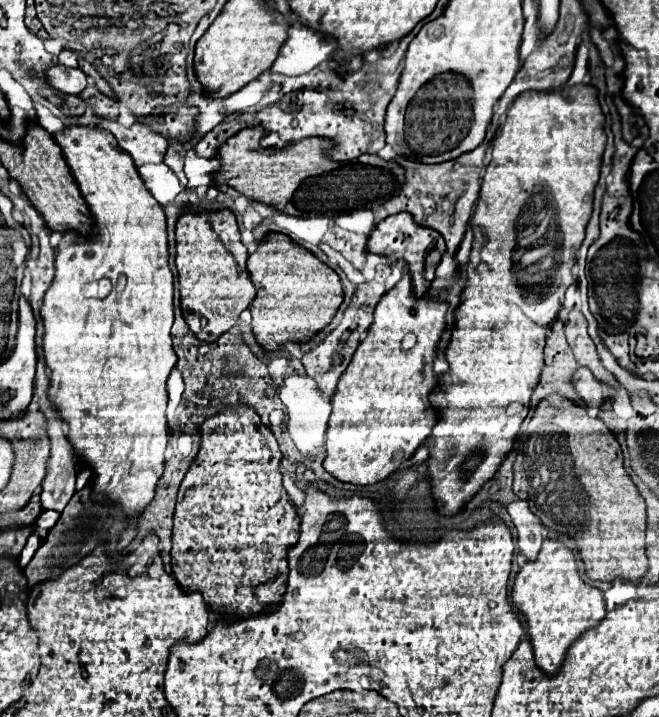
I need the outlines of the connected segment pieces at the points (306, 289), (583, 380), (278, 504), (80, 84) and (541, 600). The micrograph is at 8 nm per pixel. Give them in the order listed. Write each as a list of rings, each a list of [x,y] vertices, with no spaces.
[[[270,232],[264,240],[258,242],[256,252],[248,256],[248,272],[256,286],[256,298],[250,304],[252,312],[252,330],[256,340],[262,344],[264,350],[278,350],[284,342],[304,342],[310,336],[314,336],[318,330],[322,330],[326,324],[330,324],[332,316],[336,314],[338,306],[342,304],[342,284],[338,274],[320,262],[312,252],[302,248],[300,244],[292,242],[286,234]]]
[[[580,366],[574,372],[574,386],[580,394],[580,398],[586,402],[586,406],[602,406],[604,404],[604,384],[592,376],[592,372],[586,366]]]
[[[244,402],[228,406],[224,412],[206,418],[200,426],[200,450],[190,464],[178,492],[172,534],[172,572],[186,590],[198,590],[212,612],[216,608],[236,608],[236,616],[260,612],[264,604],[278,604],[288,576],[286,550],[298,540],[300,516],[290,502],[278,464],[282,452],[268,426]]]
[[[54,64],[46,72],[48,82],[64,92],[64,94],[80,94],[86,88],[86,74],[80,68],[66,68],[62,64]]]
[[[546,538],[536,560],[528,560],[520,568],[514,580],[512,600],[526,616],[536,666],[546,674],[556,674],[572,640],[576,640],[576,636],[588,628],[594,628],[606,616],[602,590],[588,586],[580,578],[574,552],[556,538]]]

